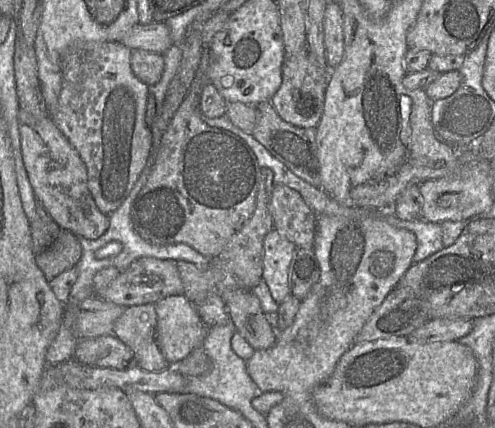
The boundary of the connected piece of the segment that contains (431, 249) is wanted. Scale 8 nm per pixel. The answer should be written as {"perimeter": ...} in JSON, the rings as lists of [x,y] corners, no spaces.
{"perimeter":[[[376,210],[377,214],[384,214],[384,219],[396,228],[403,228],[415,234],[417,248],[413,256],[413,263],[421,262],[427,257],[444,248],[442,229],[439,223],[432,223],[418,218],[412,221],[398,219],[392,210]]]}

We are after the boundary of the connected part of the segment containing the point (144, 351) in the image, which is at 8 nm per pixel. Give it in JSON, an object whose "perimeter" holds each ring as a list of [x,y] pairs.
{"perimeter":[[[155,304],[126,308],[116,320],[113,334],[133,351],[137,367],[148,372],[161,372],[170,367],[157,340]]]}

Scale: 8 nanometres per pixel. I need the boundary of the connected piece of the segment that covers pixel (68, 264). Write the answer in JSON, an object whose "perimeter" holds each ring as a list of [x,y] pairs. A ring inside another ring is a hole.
{"perimeter":[[[62,229],[53,244],[35,255],[38,267],[48,281],[62,272],[75,267],[82,257],[79,239],[70,231]]]}

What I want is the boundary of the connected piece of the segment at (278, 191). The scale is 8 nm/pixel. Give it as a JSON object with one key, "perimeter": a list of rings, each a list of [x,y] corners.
{"perimeter":[[[275,184],[270,201],[274,229],[297,248],[313,249],[317,215],[294,189]]]}

